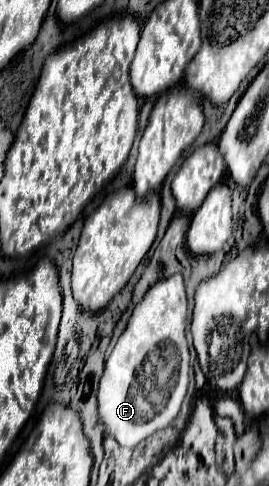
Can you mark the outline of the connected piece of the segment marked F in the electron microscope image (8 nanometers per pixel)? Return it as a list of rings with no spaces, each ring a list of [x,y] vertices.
[[[171,275],[151,285],[139,307],[135,307],[129,317],[127,329],[105,363],[97,393],[99,423],[121,447],[135,447],[151,433],[169,427],[177,417],[189,385],[191,355],[185,327],[187,293],[181,275]]]

